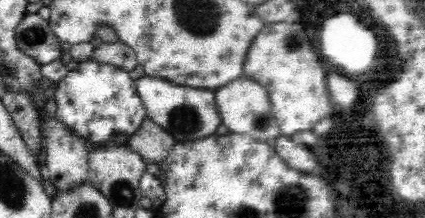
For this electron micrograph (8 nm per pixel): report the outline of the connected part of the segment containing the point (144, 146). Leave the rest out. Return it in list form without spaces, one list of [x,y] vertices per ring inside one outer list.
[[[147,117],[136,134],[128,140],[126,147],[140,156],[147,164],[162,164],[168,156],[168,152],[177,144],[170,133],[156,125],[154,120]]]

